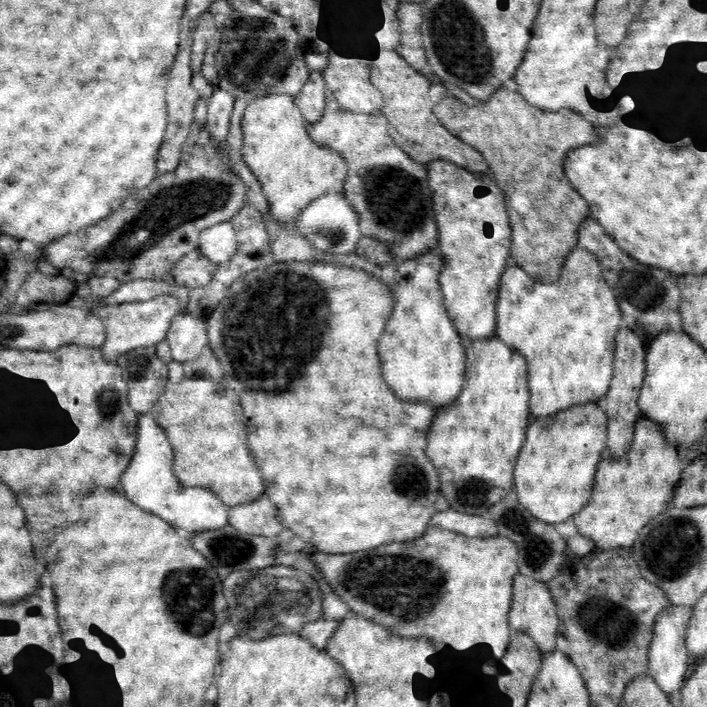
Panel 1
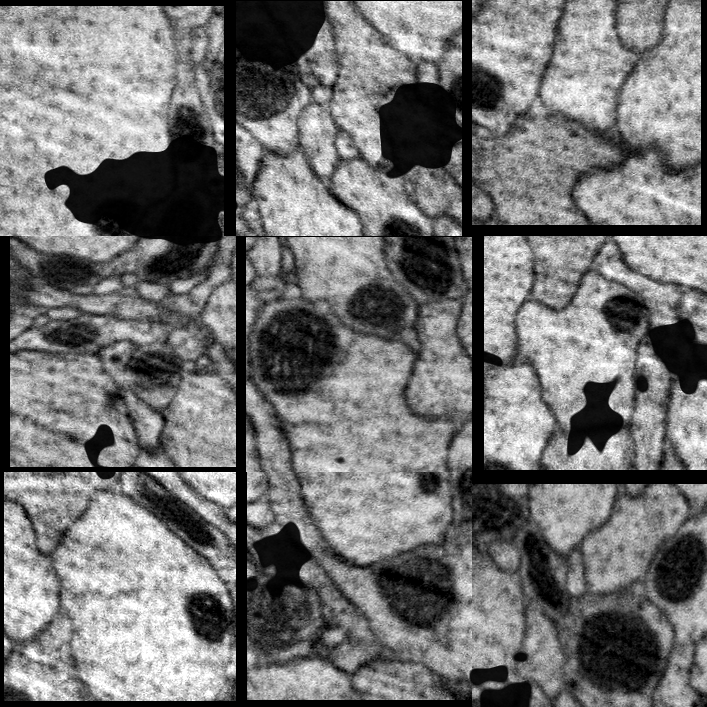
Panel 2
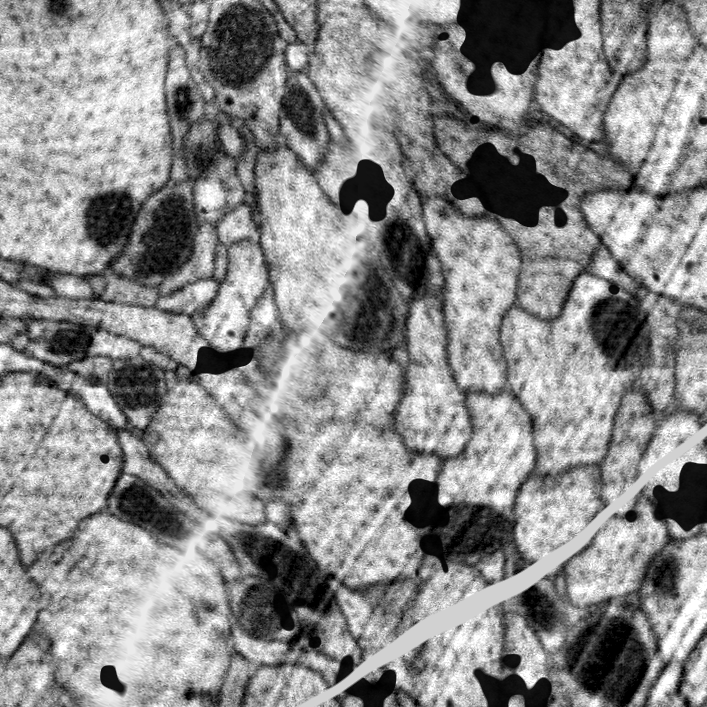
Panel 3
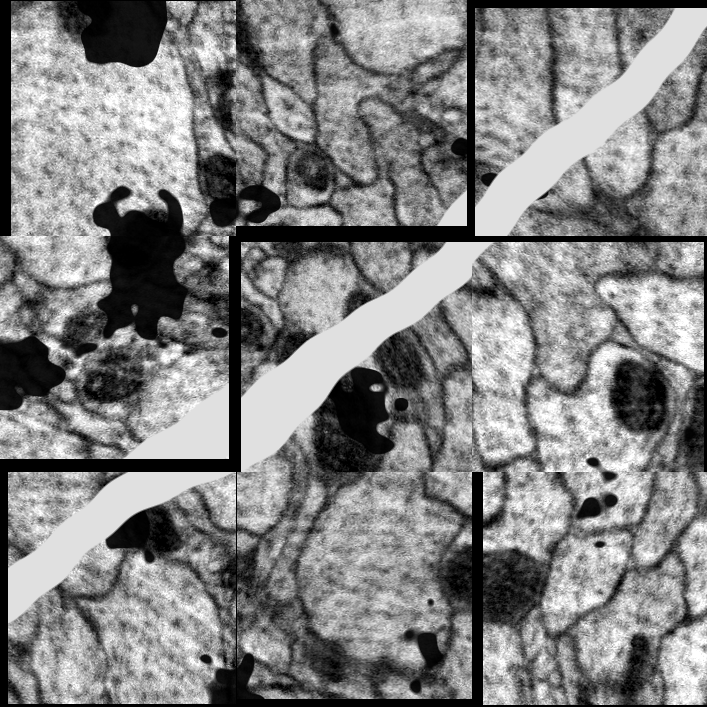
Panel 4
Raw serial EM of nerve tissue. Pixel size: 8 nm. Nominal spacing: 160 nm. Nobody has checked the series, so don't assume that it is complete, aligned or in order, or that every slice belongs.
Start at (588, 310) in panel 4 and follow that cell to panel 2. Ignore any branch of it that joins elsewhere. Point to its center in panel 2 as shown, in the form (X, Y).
(546, 157)

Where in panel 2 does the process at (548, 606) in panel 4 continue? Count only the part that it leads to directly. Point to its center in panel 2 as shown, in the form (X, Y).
(569, 491)

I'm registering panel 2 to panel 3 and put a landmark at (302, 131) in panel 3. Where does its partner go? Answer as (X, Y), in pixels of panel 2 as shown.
(320, 171)

